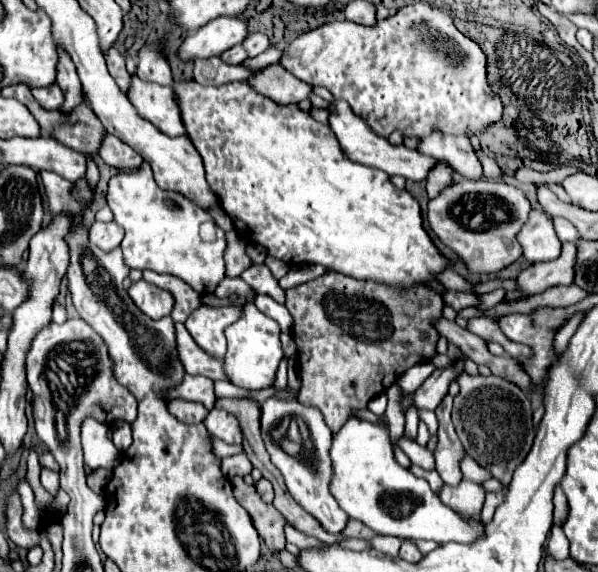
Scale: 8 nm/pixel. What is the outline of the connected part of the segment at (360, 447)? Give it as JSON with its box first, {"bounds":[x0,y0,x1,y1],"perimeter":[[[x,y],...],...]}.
{"bounds":[330,417,484,543],"perimeter":[[[352,417],[334,435],[330,457],[334,465],[332,495],[340,507],[366,527],[380,535],[396,535],[402,539],[432,539],[438,543],[468,543],[484,533],[480,521],[468,521],[440,501],[424,479],[414,477],[400,467],[392,455],[388,431],[364,419]]]}

